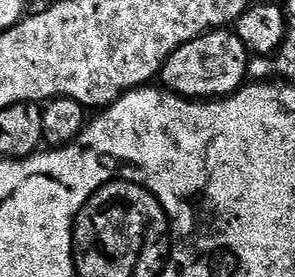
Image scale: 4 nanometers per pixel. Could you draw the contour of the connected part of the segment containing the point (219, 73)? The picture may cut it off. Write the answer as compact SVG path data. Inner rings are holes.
M212 30L185 42L167 57L161 69L161 84L168 93L192 102L230 96L248 79L249 53L227 30Z

